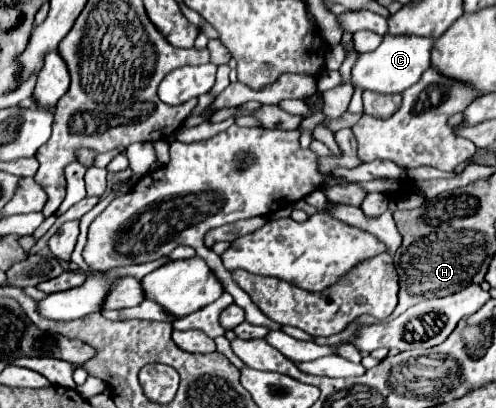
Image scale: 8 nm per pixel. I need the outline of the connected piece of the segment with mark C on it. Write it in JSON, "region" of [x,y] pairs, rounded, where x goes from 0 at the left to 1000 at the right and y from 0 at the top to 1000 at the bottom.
{"region":[[[778,81],[762,120],[722,135],[722,150],[710,169],[706,203],[762,228],[810,228],[815,218],[835,208],[847,194],[847,184],[867,164],[871,110],[875,110],[875,96],[867,91]]]}

